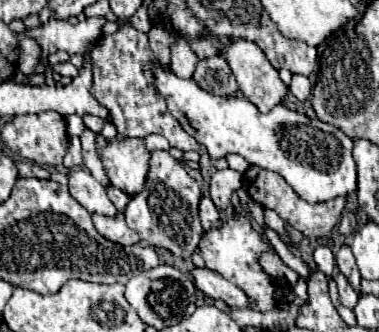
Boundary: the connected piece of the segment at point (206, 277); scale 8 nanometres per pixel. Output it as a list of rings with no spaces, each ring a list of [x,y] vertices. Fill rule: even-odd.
[[[192,267],[190,275],[194,279],[194,285],[198,291],[202,291],[206,297],[212,299],[222,299],[226,305],[230,307],[240,307],[246,309],[250,307],[250,299],[244,295],[242,289],[238,289],[236,285],[232,285],[230,281],[226,281],[222,275],[218,275],[216,271],[210,269],[200,269],[200,267]]]

